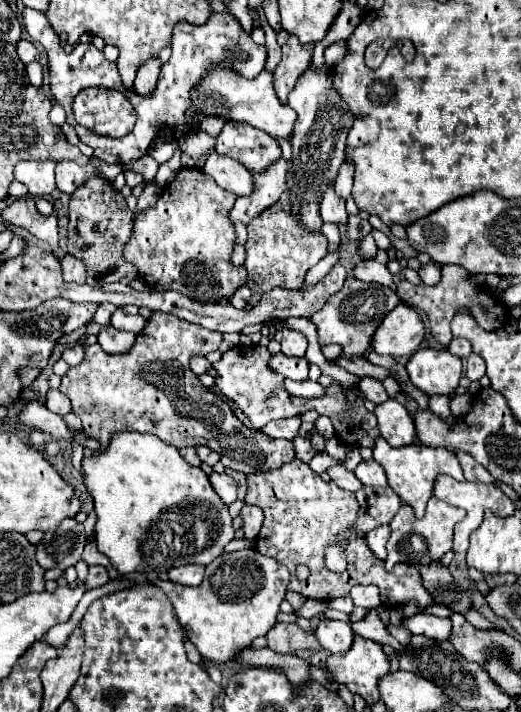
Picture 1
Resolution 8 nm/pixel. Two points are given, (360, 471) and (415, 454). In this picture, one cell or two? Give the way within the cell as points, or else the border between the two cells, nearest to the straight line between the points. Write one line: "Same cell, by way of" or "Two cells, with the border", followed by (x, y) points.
Two cells, with the border (373, 458), (384, 468), (384, 471), (387, 475), (388, 486)

